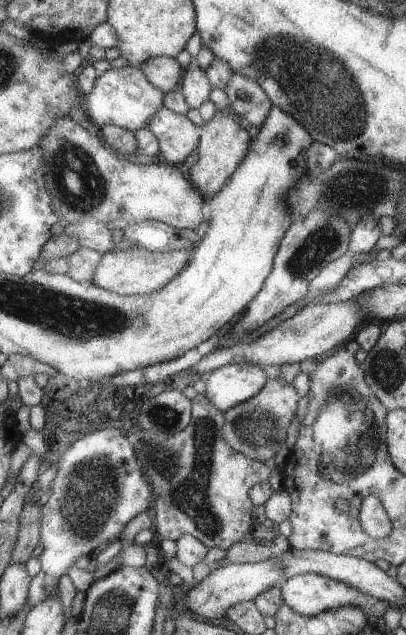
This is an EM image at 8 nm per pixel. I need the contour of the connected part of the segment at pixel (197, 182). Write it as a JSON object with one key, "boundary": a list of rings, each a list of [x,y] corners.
{"boundary":[[[215,110],[212,117],[204,121],[200,127],[198,141],[197,162],[189,168],[189,177],[192,184],[202,195],[213,195],[221,189],[222,185],[232,175],[233,170],[239,165],[246,149],[249,147],[250,138],[245,129],[242,129],[231,112]]]}

